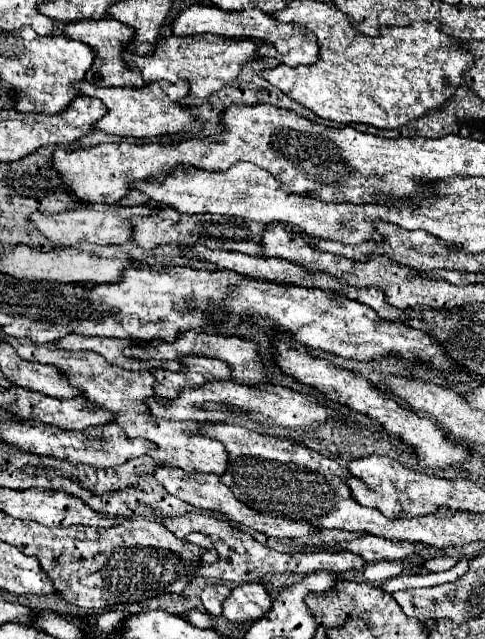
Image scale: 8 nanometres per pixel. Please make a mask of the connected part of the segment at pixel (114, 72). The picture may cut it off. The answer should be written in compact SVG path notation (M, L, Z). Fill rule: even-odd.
M100 19L100 23L58 23L58 29L66 37L92 47L96 57L84 77L88 83L92 83L96 87L142 87L144 85L144 81L140 79L140 73L134 69L128 69L124 59L120 57L124 53L122 45L134 37L132 27L124 27L124 23L120 23L116 19Z

